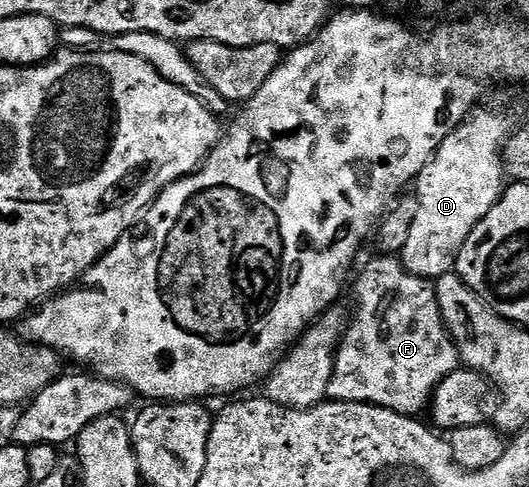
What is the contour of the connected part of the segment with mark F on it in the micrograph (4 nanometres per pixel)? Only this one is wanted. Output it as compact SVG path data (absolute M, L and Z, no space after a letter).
M379 255L376 261L371 261L363 269L363 274L355 281L355 297L359 300L359 310L355 313L355 318L350 318L346 326L343 340L340 341L338 349L335 350L335 366L333 375L329 379L327 397L332 401L352 401L353 403L365 403L366 405L376 405L385 407L389 411L397 411L408 415L419 415L419 412L426 410L431 404L431 395L435 392L437 383L445 379L455 369L460 368L459 352L453 343L453 339L447 334L447 328L443 322L441 311L437 307L437 295L435 294L434 284L428 278L413 275L403 266L402 260L395 255Z

